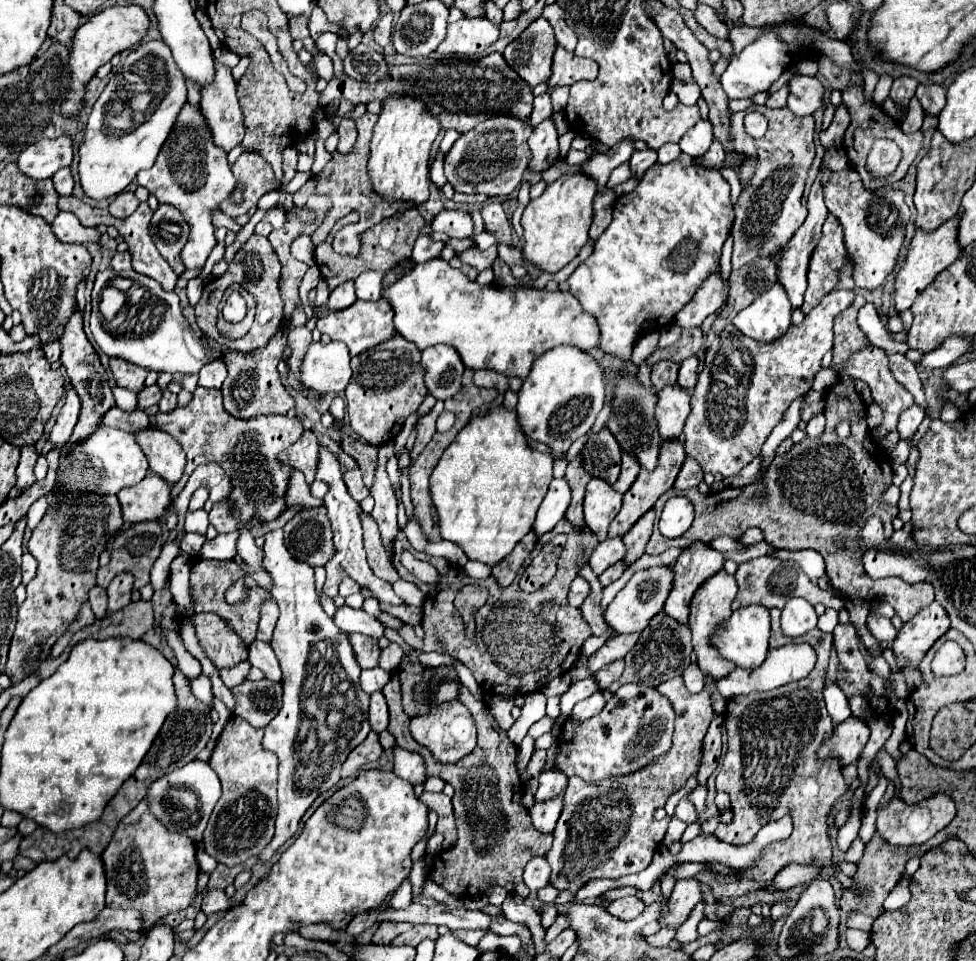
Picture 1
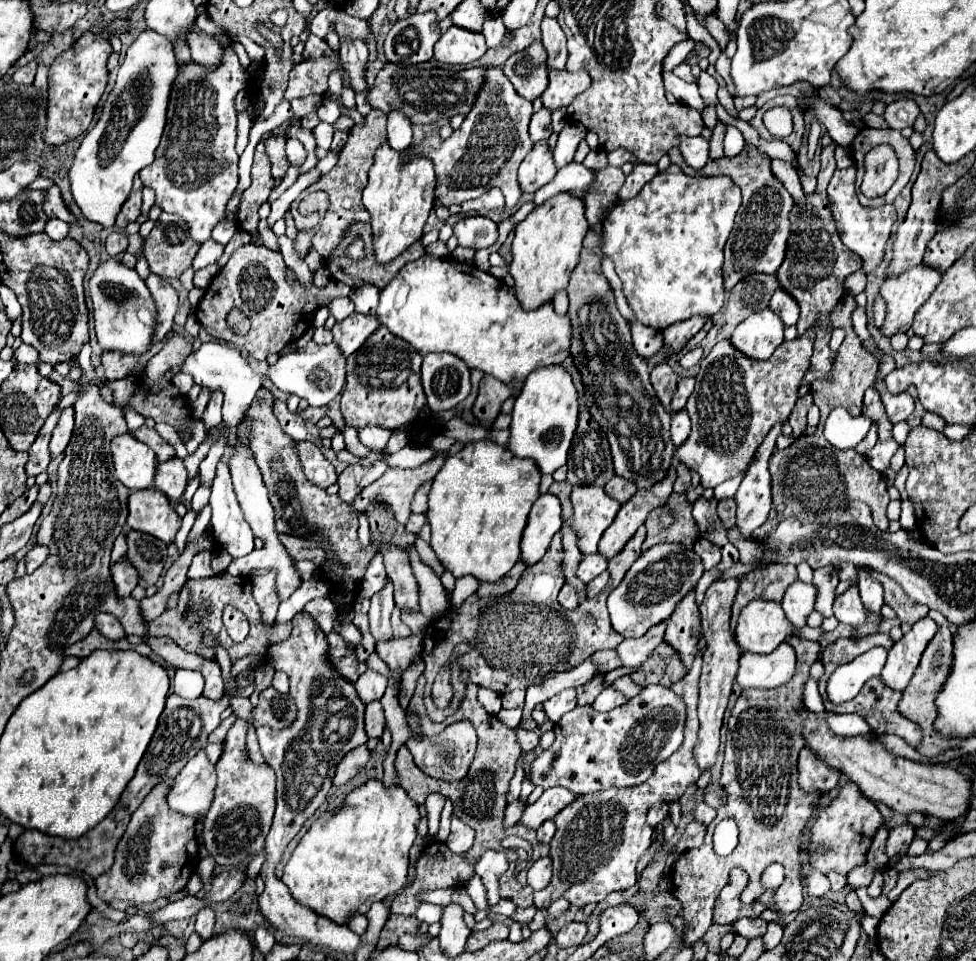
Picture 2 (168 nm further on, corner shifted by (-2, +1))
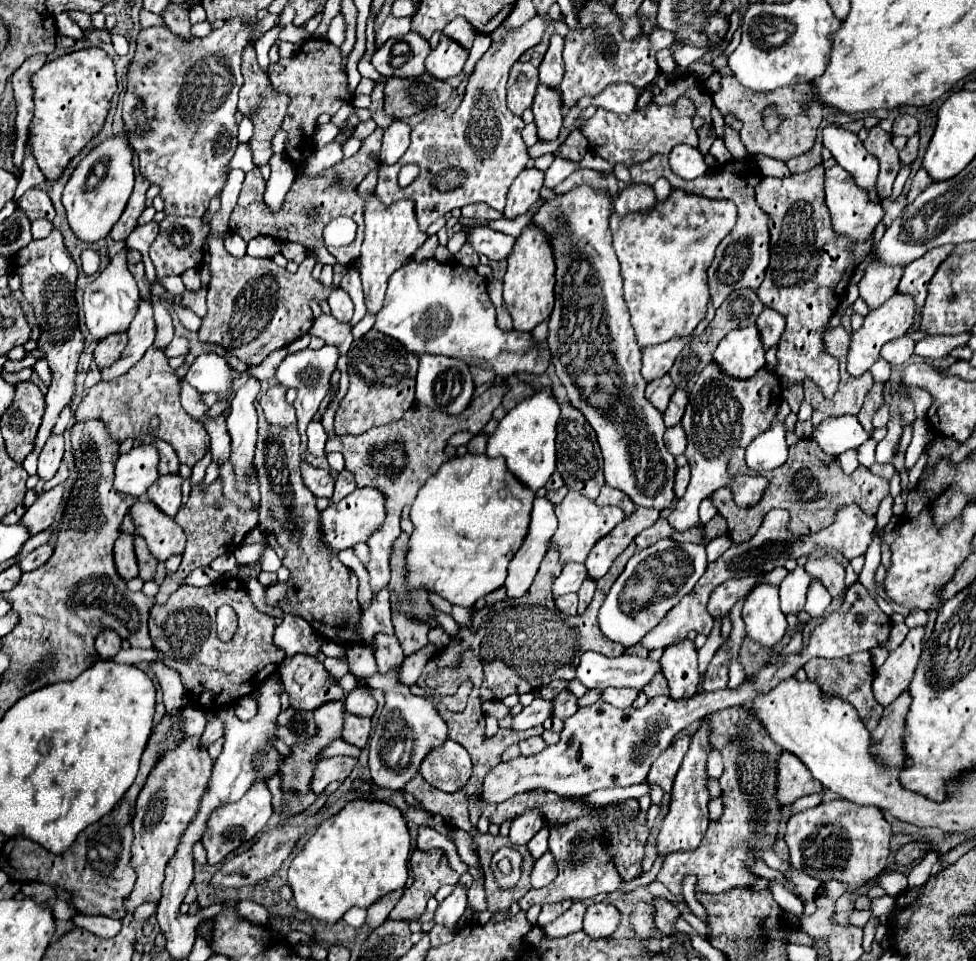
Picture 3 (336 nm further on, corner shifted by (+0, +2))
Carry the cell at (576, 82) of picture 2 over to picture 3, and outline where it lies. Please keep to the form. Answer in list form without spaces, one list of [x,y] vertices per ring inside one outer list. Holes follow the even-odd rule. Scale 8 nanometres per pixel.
[[[539,84],[537,86],[537,96],[533,102],[533,114],[535,114],[535,124],[537,124],[537,134],[539,140],[555,140],[561,130],[563,122],[563,106],[561,106],[561,90],[559,88],[549,88]]]

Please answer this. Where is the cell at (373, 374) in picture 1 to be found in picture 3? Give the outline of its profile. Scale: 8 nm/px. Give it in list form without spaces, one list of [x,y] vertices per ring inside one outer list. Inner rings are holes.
[[[371,328],[365,336],[353,342],[353,350],[347,354],[349,366],[349,390],[339,402],[335,414],[335,432],[343,434],[363,434],[373,426],[383,426],[401,420],[403,414],[415,402],[415,376],[417,376],[419,356],[405,350],[401,342],[381,334]]]

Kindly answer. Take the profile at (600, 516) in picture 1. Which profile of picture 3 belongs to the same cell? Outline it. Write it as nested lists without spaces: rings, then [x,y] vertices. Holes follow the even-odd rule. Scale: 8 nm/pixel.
[[[569,490],[569,494],[563,498],[563,502],[555,506],[555,514],[559,518],[559,528],[553,534],[551,542],[559,546],[561,564],[585,562],[585,558],[589,556],[595,542],[599,538],[603,538],[605,534],[609,534],[625,518],[621,508],[617,508],[617,506],[597,506],[593,500],[585,498],[577,490]]]

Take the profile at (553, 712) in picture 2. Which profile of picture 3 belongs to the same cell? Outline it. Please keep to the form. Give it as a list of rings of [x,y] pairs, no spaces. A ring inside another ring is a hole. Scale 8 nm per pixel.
[[[535,698],[531,706],[523,708],[523,712],[515,716],[513,728],[515,730],[527,730],[527,728],[533,728],[533,726],[543,724],[545,718],[551,718],[553,716],[553,706],[555,706],[553,700]]]

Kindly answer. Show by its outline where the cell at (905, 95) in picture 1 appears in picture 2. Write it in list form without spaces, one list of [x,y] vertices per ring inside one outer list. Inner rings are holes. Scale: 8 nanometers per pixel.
[[[899,99],[895,103],[891,103],[887,109],[885,109],[885,119],[889,123],[891,129],[905,129],[905,127],[911,127],[915,123],[919,115],[919,107],[913,99]]]

